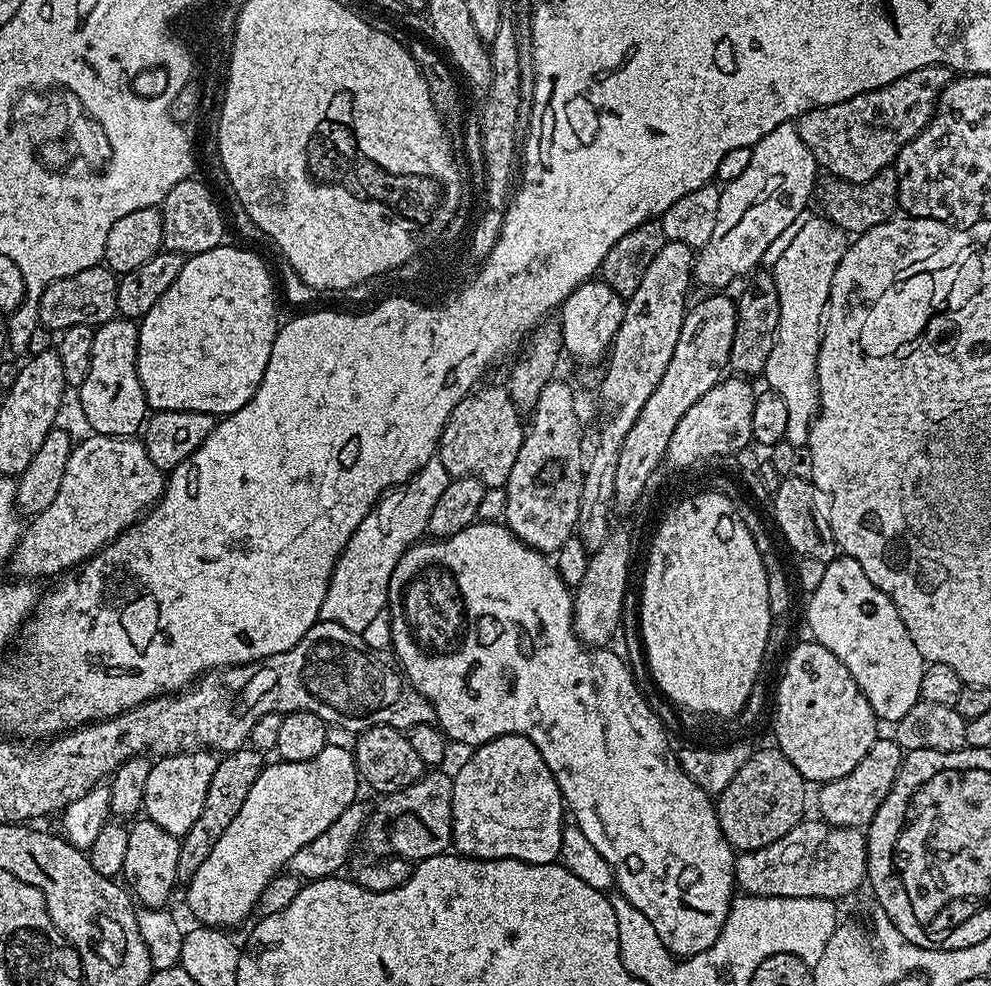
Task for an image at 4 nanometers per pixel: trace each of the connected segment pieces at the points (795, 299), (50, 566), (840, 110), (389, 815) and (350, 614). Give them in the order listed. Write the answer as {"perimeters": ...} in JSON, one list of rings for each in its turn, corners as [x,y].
{"perimeters":[[[[823,214],[810,216],[799,221],[798,227],[787,237],[788,245],[781,250],[776,265],[771,265],[770,268],[778,290],[780,309],[774,350],[770,350],[770,358],[766,358],[766,366],[762,373],[762,380],[768,383],[765,385],[776,392],[778,398],[782,398],[782,402],[786,402],[786,411],[789,412],[789,416],[786,421],[784,439],[789,440],[797,450],[807,445],[812,423],[820,413],[820,392],[816,388],[816,366],[822,325],[834,270],[838,262],[842,262],[844,251],[850,243],[849,237],[833,220],[829,220]]],[[[88,434],[81,444],[79,441],[73,447],[70,462],[66,462],[66,474],[62,474],[62,487],[58,489],[54,502],[50,502],[46,510],[34,517],[29,528],[23,529],[10,557],[10,569],[16,575],[13,577],[52,576],[55,572],[63,573],[87,562],[90,557],[117,540],[130,525],[137,523],[153,504],[160,503],[165,483],[165,473],[154,466],[154,462],[150,462],[150,454],[146,454],[139,439]]],[[[927,64],[918,70],[910,70],[910,74],[886,86],[863,92],[846,102],[834,102],[830,106],[805,112],[798,120],[802,142],[810,146],[810,154],[814,154],[817,165],[823,171],[825,168],[828,174],[842,180],[859,184],[866,182],[884,168],[895,165],[896,156],[902,150],[902,146],[910,143],[932,121],[938,98],[953,76],[952,69],[943,64]]],[[[428,770],[425,771],[424,777],[422,777],[418,782],[414,782],[410,786],[405,788],[399,788],[397,792],[389,792],[383,797],[384,800],[376,809],[371,809],[370,815],[366,820],[366,827],[362,833],[362,840],[368,843],[368,848],[373,852],[373,857],[376,858],[399,858],[401,860],[411,860],[413,862],[419,862],[430,858],[431,856],[443,856],[445,853],[452,848],[452,776],[449,773],[440,772],[444,770]]],[[[434,458],[404,484],[385,492],[377,500],[372,512],[362,518],[362,526],[358,526],[350,542],[346,542],[334,566],[326,598],[322,602],[320,620],[338,622],[338,626],[346,626],[346,630],[363,634],[373,618],[378,618],[378,614],[385,611],[390,574],[394,574],[398,558],[402,558],[402,554],[406,554],[406,550],[423,537],[420,535],[428,532],[430,513],[438,498],[445,493],[449,481],[446,466]]]]}

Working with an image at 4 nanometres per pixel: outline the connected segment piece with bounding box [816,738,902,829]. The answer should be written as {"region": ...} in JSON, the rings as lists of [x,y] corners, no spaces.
{"region":[[[878,738],[875,740],[866,758],[862,758],[862,762],[858,762],[858,766],[850,770],[850,774],[837,780],[827,780],[826,783],[819,785],[817,792],[820,793],[816,796],[816,804],[820,807],[819,819],[834,826],[863,829],[872,821],[874,814],[882,806],[886,794],[890,794],[900,769],[901,759],[902,749],[896,745],[895,739]]]}

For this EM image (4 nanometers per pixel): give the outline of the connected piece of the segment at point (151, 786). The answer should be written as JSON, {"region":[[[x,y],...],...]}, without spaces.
{"region":[[[211,750],[179,752],[173,756],[159,757],[153,763],[150,774],[146,774],[143,815],[162,826],[166,834],[183,838],[190,826],[194,826],[198,814],[202,814],[206,790],[210,790],[210,778],[214,778],[214,770],[218,770],[218,756]]]}

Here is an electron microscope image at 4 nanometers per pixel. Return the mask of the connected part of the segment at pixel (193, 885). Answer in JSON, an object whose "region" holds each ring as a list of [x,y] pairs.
{"region":[[[336,742],[328,743],[322,754],[314,754],[314,758],[306,762],[286,760],[275,763],[269,763],[258,774],[254,786],[250,786],[250,794],[246,794],[246,802],[242,802],[242,810],[234,814],[234,822],[226,826],[226,834],[214,842],[214,850],[206,854],[206,862],[202,862],[187,881],[188,908],[200,919],[197,921],[201,925],[232,930],[235,924],[242,923],[250,914],[252,916],[257,911],[263,890],[275,876],[285,871],[294,854],[298,854],[306,842],[314,842],[314,838],[318,838],[318,834],[322,834],[326,826],[330,826],[330,822],[334,822],[334,818],[338,818],[338,814],[357,799],[355,755]]]}

